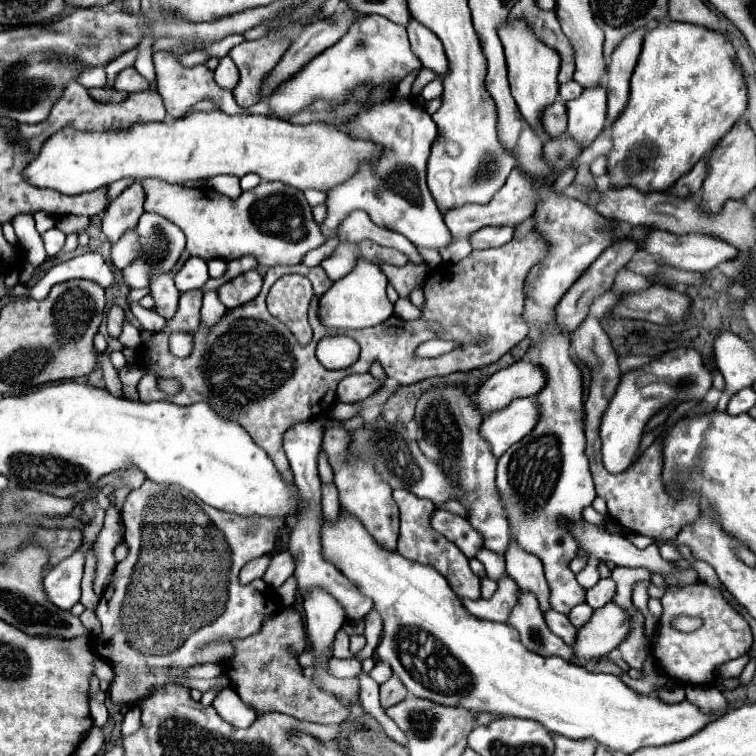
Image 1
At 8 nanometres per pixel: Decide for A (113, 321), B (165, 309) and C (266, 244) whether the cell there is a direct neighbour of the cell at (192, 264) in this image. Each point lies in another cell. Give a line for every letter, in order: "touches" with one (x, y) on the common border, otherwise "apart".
A: apart
B: touches (175, 284)
C: touches (199, 257)

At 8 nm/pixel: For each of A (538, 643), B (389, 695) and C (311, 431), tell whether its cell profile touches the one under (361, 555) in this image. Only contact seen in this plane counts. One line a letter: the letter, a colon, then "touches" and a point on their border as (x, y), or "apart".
A: touches (531, 650)
B: touches (401, 682)
C: touches (340, 569)

